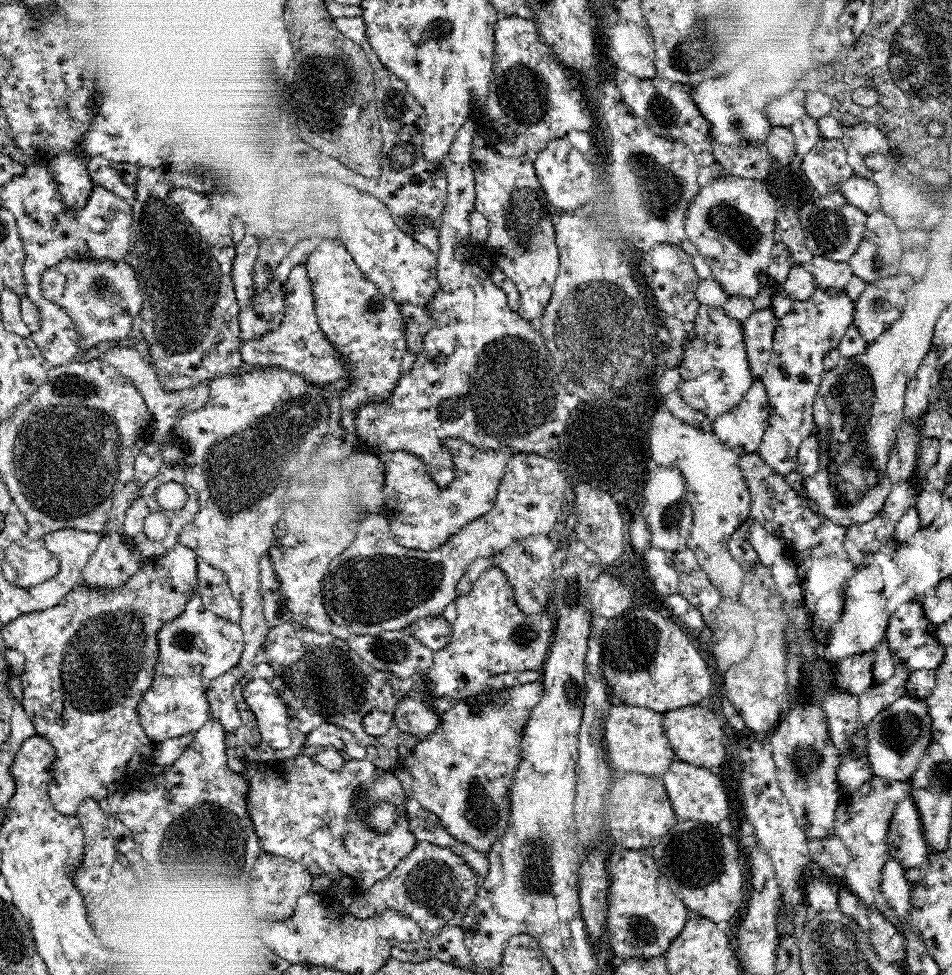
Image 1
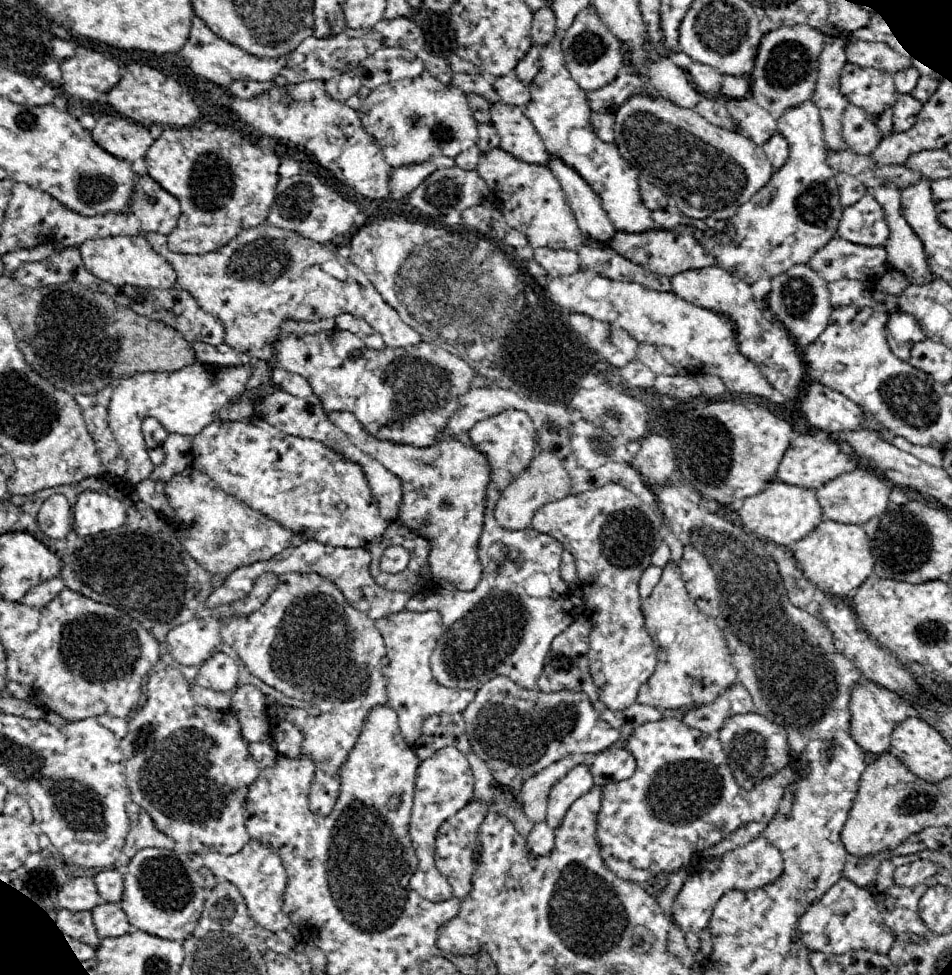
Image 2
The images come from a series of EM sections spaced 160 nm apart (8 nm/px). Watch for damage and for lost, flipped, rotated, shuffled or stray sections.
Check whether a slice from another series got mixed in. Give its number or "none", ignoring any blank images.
none

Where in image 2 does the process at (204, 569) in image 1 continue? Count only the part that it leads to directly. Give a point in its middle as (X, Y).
(438, 731)

